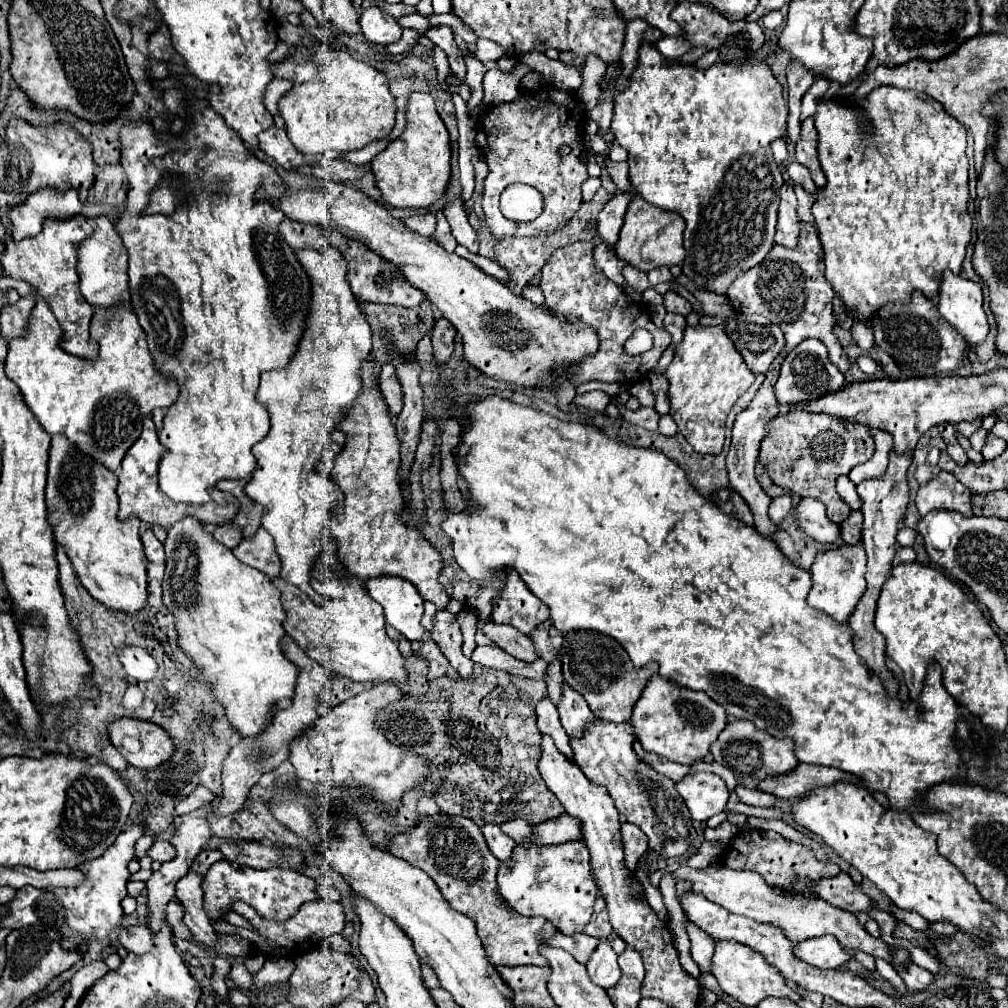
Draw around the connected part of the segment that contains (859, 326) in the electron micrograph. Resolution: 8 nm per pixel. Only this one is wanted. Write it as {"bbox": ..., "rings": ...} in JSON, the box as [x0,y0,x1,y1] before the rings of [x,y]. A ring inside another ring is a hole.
{"bbox":[850,323,876,352],"rings":[[[855,323],[850,329],[850,333],[859,347],[869,352],[876,348],[872,329],[863,323]]]}

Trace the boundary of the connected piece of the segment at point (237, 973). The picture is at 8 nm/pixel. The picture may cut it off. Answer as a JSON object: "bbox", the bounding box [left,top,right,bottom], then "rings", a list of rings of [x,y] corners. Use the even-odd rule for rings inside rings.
{"bbox":[231,959,255,991],"rings":[[[239,959],[233,963],[233,971],[231,971],[231,979],[235,981],[235,985],[239,989],[247,989],[247,991],[253,991],[253,985],[255,985],[255,975],[249,973],[247,965],[245,965],[247,959]]]}

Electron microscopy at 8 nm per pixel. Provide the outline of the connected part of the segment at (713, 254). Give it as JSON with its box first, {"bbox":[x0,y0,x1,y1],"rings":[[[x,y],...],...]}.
{"bbox":[611,43,789,295],"rings":[[[643,43],[643,47],[639,49],[639,63],[635,73],[629,77],[629,87],[627,91],[623,91],[621,95],[615,97],[615,109],[613,109],[613,123],[611,123],[611,131],[615,135],[615,141],[629,153],[629,181],[633,185],[633,189],[651,205],[665,209],[665,211],[673,211],[679,213],[687,227],[685,227],[685,253],[687,259],[683,261],[683,273],[695,281],[701,289],[707,289],[711,293],[717,295],[725,295],[727,289],[731,287],[731,283],[737,279],[739,273],[753,269],[755,265],[759,265],[769,251],[773,249],[773,235],[775,235],[775,225],[777,225],[777,209],[779,209],[779,189],[785,183],[783,175],[781,175],[781,167],[775,163],[773,159],[773,151],[771,151],[771,143],[777,139],[783,139],[787,133],[787,117],[789,117],[789,109],[787,109],[787,101],[783,97],[783,87],[781,83],[775,79],[775,75],[771,73],[771,69],[761,63],[761,65],[711,65],[705,71],[693,69],[691,65],[683,67],[677,61],[671,63],[671,59],[665,59],[651,43]]]}

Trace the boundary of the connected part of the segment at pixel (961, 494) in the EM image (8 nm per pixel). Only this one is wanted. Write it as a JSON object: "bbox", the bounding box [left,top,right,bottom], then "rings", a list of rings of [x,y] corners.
{"bbox":[915,471,973,517],"rings":[[[941,471],[935,479],[931,479],[925,487],[919,487],[915,505],[921,515],[927,515],[935,509],[947,509],[947,511],[959,511],[961,515],[973,517],[971,511],[971,493],[969,489],[959,483],[959,479],[949,473]]]}

